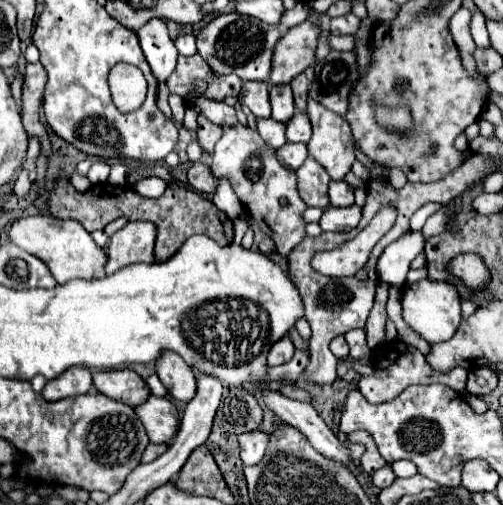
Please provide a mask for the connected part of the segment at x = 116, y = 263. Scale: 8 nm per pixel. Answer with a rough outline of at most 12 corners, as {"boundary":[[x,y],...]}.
{"boundary":[[128,221],[110,239],[106,275],[154,263],[156,229]]}

